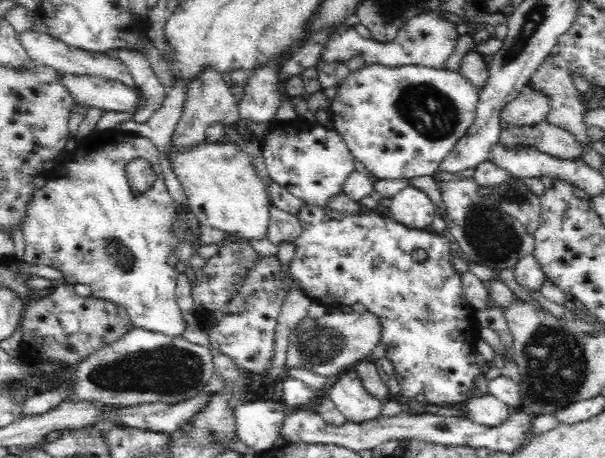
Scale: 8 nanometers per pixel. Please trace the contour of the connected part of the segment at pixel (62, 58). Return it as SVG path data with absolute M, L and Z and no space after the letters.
M32 29L19 33L17 39L19 39L19 43L21 43L27 55L39 67L49 67L49 69L63 74L103 76L109 80L119 80L124 86L129 88L136 87L133 76L127 71L127 67L121 61L111 58L110 53L78 51L75 48L67 46L67 44L61 43L57 38L50 36L48 33L41 34L41 32L33 32Z

